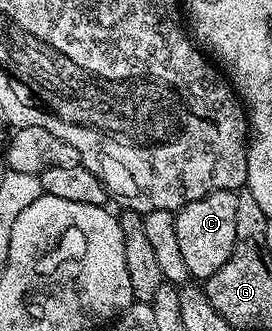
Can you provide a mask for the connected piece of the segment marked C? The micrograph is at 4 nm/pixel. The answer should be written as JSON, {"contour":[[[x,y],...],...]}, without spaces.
{"contour":[[[233,189],[212,191],[174,213],[176,240],[191,278],[204,283],[212,275],[216,275],[216,271],[220,271],[224,263],[228,263],[228,255],[232,255],[232,247],[236,243],[237,202],[238,193]]]}

